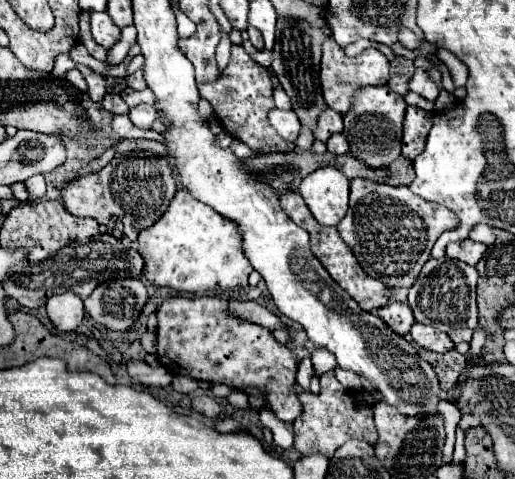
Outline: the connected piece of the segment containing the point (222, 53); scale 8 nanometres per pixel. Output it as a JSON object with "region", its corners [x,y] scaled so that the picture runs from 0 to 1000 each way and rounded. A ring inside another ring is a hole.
{"region":[[[431,67],[431,84],[427,84],[423,104],[419,104],[419,129],[423,129],[423,138],[427,138],[427,150],[431,150],[431,146],[435,146],[443,136],[443,121],[447,121],[447,96],[450,96],[450,88],[447,88],[443,71],[439,71],[439,67]]]}

